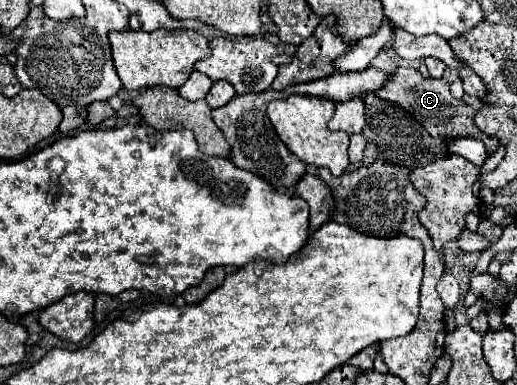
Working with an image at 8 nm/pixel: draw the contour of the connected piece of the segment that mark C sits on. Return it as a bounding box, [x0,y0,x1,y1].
[377,68,499,154]

